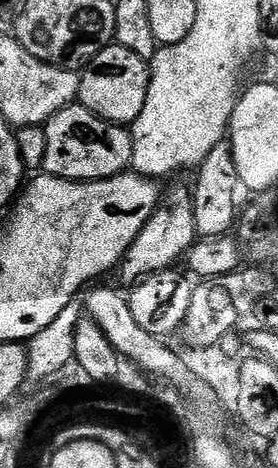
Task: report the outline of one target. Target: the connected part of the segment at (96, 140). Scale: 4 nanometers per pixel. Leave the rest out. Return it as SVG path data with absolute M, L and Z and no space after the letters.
M72 104L65 107L64 110L57 112L45 123L45 129L47 139L45 140L43 170L55 178L64 178L70 182L96 182L124 173L131 165L133 139L130 129L118 122L106 122L105 119L86 110L84 106Z

